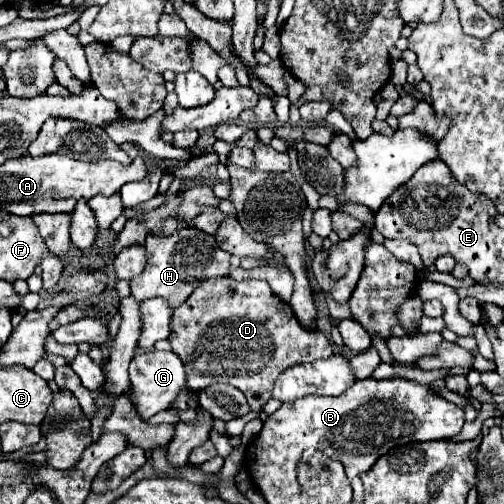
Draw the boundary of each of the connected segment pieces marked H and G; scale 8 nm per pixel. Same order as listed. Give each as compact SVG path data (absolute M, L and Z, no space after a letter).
M189 225L181 227L171 235L153 235L145 239L147 247L147 267L145 271L131 279L131 295L139 301L151 299L151 297L163 297L173 307L179 307L189 293L197 289L199 283L203 283L209 277L227 275L229 273L229 253L221 251L215 237L209 233L201 233L201 229Z
M145 351L137 353L129 365L129 377L131 377L131 387L135 393L135 409L141 417L149 419L151 415L165 411L171 407L171 403L177 401L181 391L187 387L185 385L185 367L181 359L173 351Z

